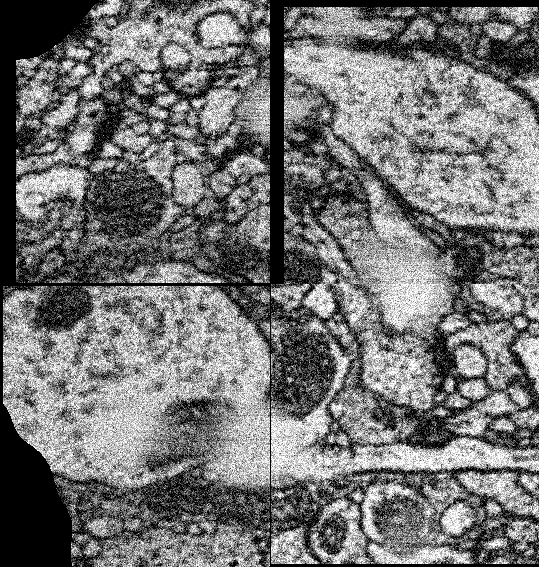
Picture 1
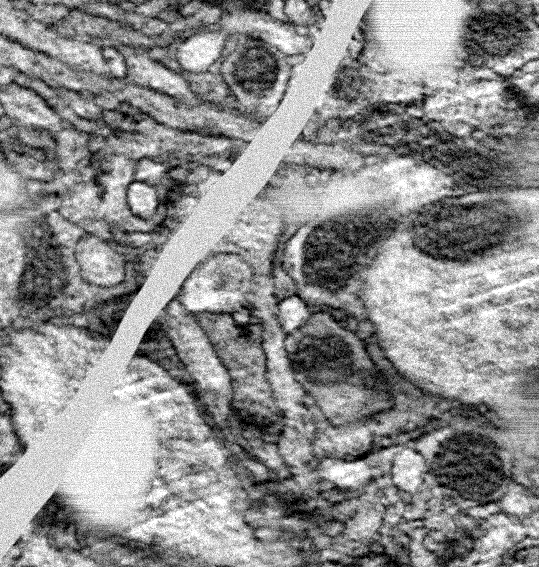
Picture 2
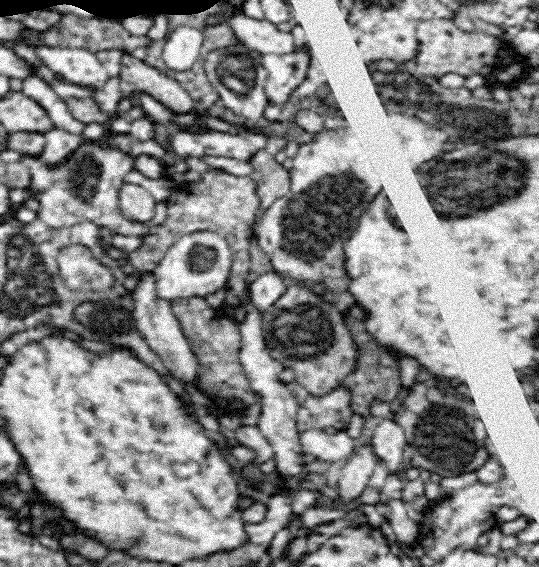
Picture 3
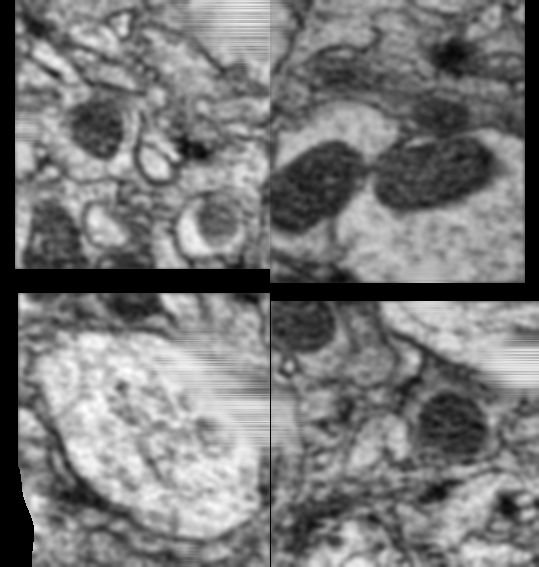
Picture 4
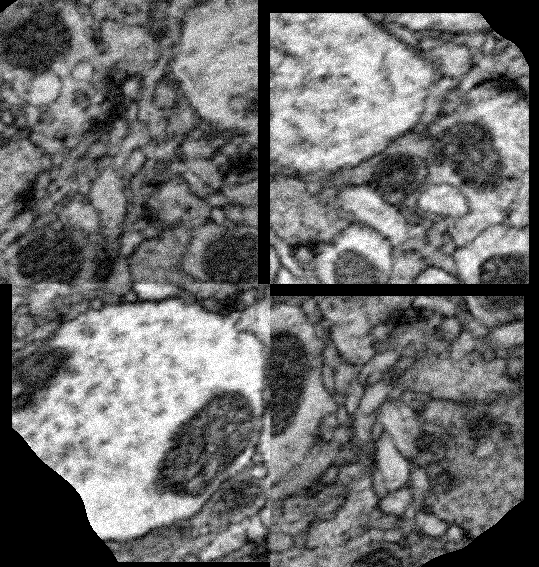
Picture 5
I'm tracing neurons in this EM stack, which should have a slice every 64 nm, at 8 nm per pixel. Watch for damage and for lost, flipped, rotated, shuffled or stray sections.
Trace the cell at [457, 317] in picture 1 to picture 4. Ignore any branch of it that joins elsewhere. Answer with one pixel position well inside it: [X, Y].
[139, 201]

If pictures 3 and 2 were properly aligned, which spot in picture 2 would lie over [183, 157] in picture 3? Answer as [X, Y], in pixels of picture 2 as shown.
[187, 159]

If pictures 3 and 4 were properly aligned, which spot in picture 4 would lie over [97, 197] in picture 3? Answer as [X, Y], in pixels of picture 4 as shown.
[117, 155]

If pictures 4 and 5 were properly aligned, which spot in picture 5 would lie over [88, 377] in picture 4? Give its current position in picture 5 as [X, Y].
[386, 88]

